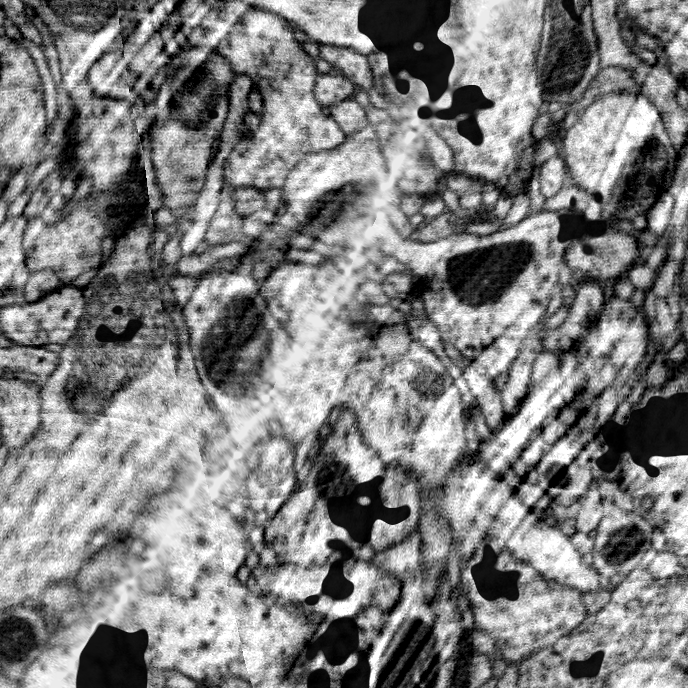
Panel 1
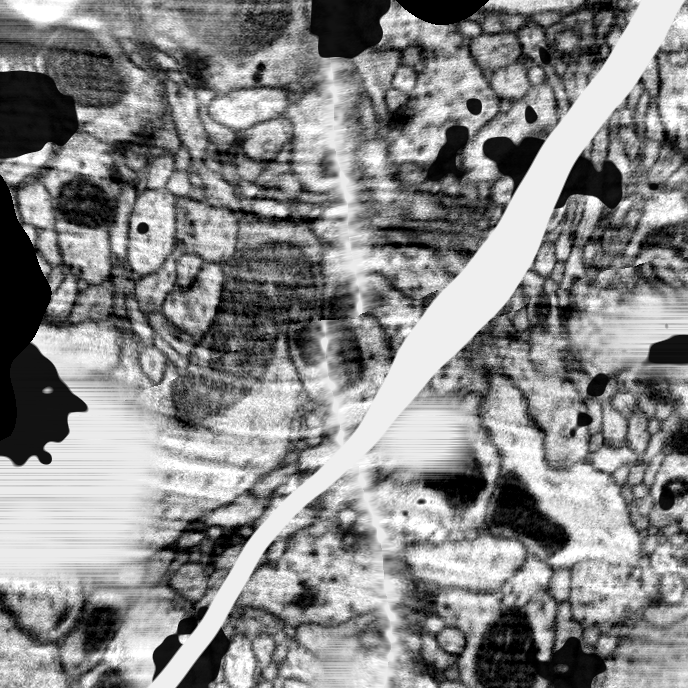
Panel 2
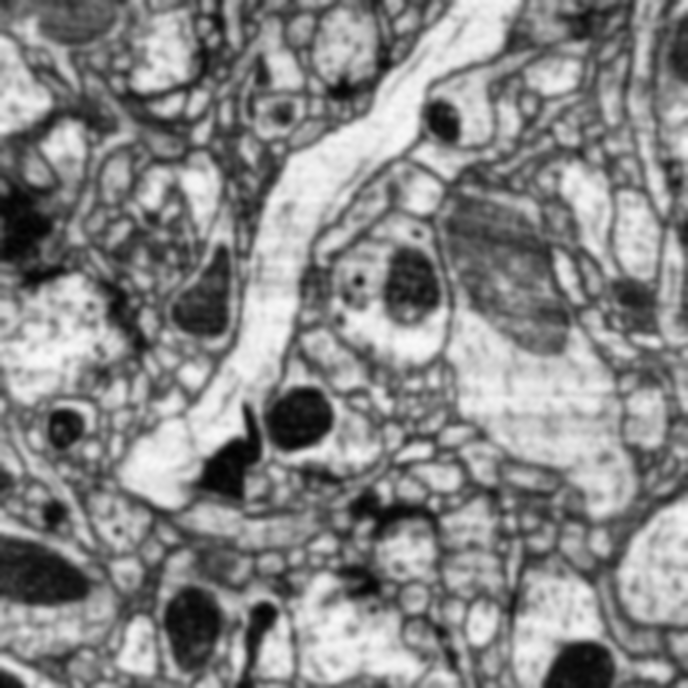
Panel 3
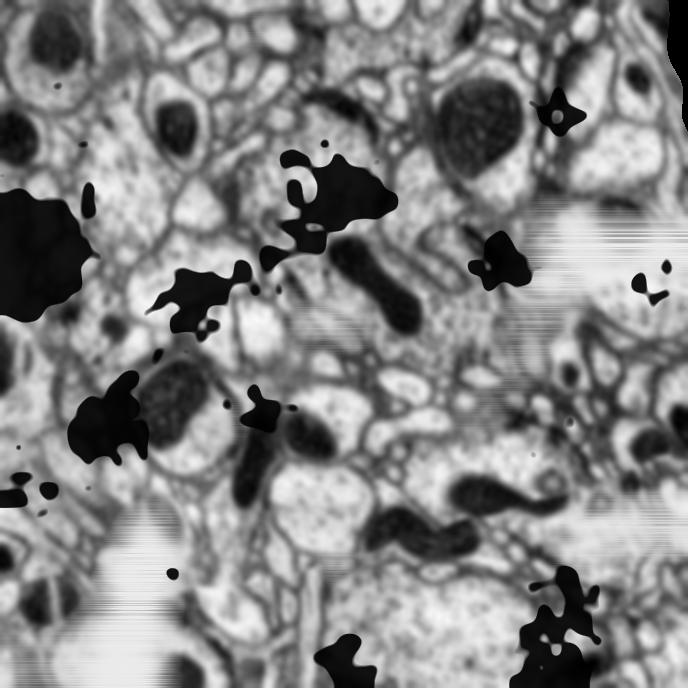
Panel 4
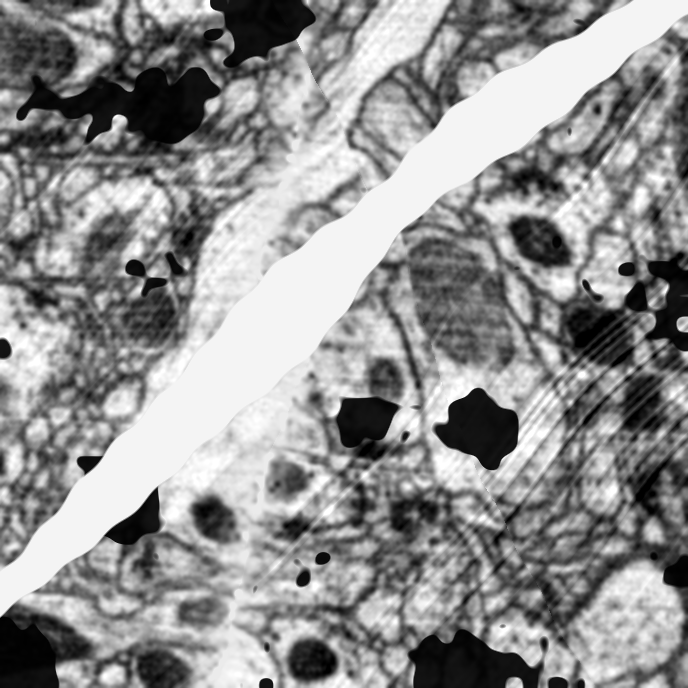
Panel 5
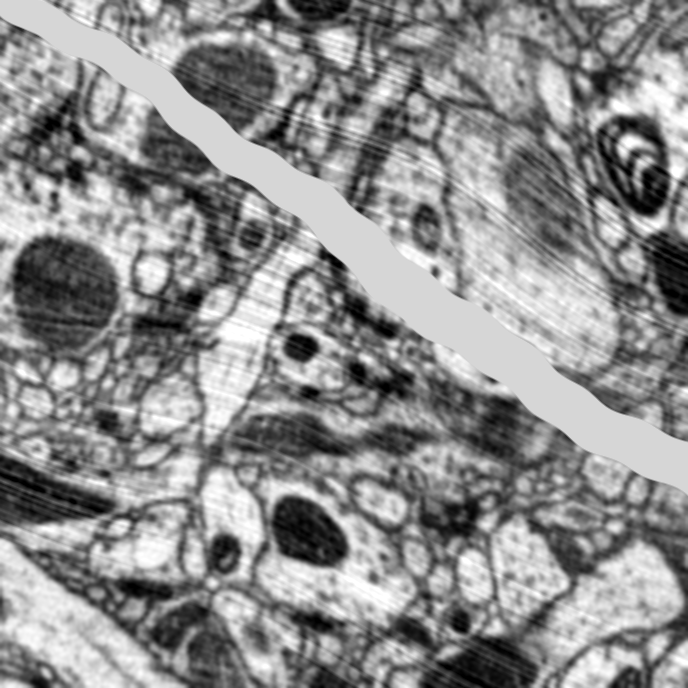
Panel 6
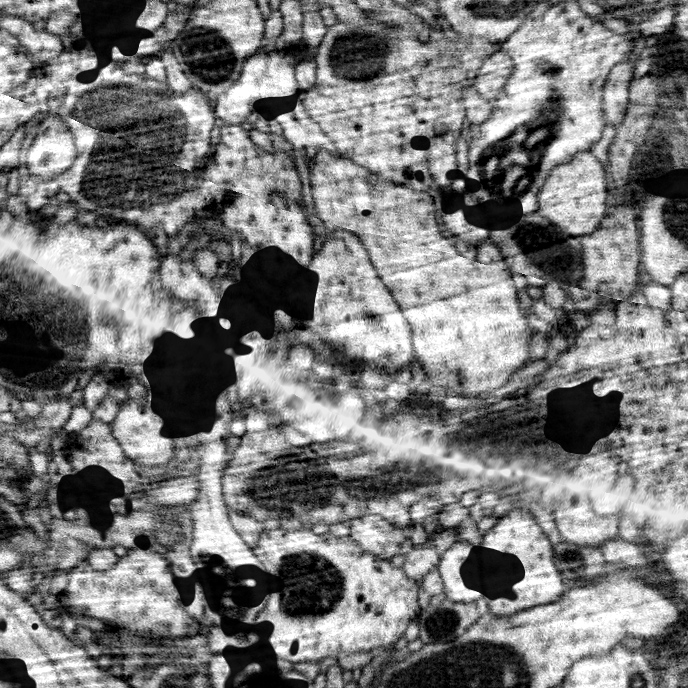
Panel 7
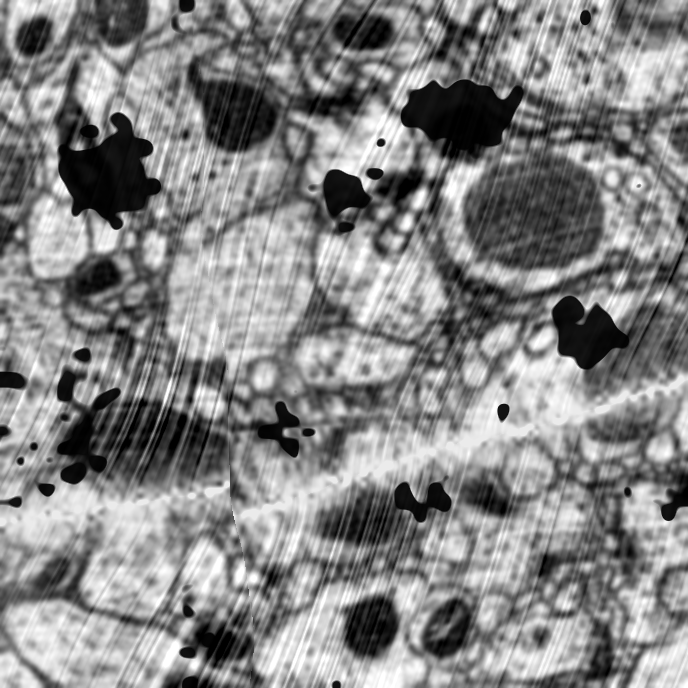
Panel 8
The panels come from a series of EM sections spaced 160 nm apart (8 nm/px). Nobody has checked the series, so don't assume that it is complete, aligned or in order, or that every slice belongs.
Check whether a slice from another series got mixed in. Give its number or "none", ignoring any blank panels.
4

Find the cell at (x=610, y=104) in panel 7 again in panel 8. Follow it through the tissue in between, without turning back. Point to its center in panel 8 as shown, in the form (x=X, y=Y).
(x=8, y=99)

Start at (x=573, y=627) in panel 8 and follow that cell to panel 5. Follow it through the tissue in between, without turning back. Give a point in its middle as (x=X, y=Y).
(x=164, y=676)

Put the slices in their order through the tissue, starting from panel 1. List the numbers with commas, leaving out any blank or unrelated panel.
1, 2, 3, 5, 6, 7, 8

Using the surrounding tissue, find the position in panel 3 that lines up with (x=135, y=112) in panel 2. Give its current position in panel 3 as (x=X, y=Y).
(x=647, y=90)

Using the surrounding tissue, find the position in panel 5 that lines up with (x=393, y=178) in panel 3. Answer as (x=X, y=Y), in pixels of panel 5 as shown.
(x=330, y=212)

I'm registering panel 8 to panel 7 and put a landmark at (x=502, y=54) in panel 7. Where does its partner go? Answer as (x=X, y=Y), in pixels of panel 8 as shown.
(x=121, y=89)

